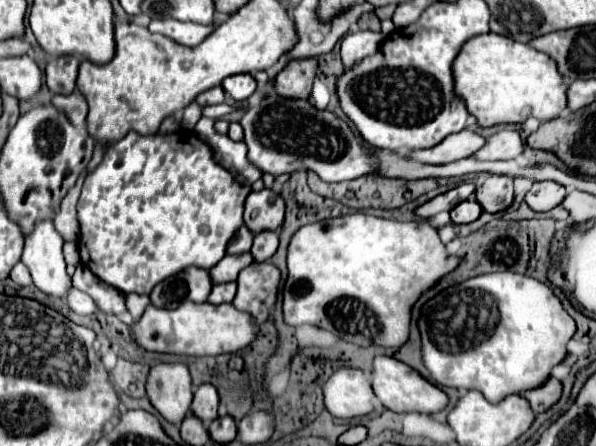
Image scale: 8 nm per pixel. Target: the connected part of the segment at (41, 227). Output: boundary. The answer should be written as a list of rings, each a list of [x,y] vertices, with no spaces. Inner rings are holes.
[[[54,212],[36,222],[32,234],[24,240],[22,262],[28,266],[38,290],[50,296],[64,298],[70,286],[66,262],[62,256],[62,236],[54,226]]]

